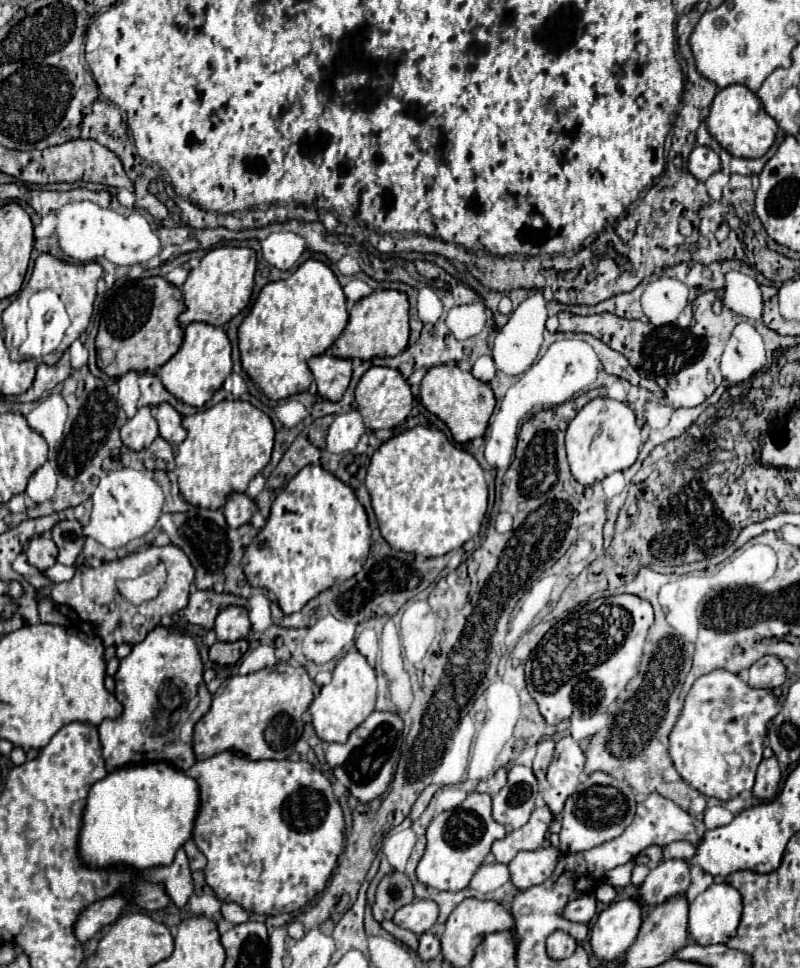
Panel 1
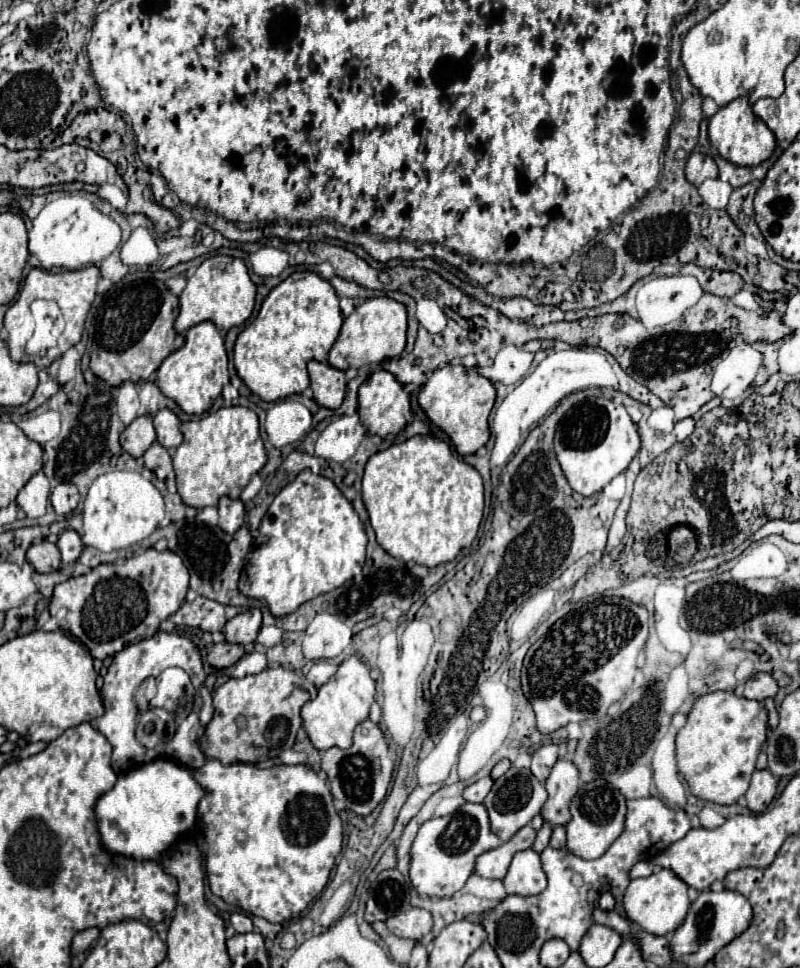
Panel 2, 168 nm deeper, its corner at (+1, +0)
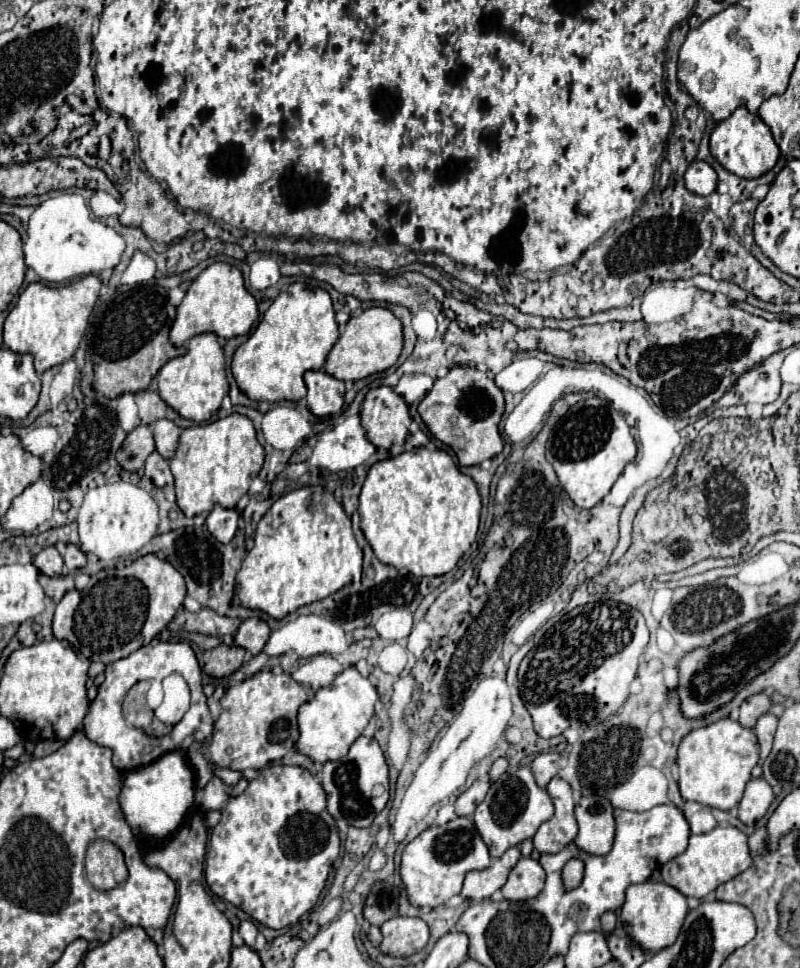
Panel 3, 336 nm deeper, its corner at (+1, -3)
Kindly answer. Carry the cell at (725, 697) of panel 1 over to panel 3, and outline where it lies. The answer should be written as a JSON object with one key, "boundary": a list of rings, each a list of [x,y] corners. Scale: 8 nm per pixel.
{"boundary":[[[724,718],[684,736],[676,762],[680,768],[678,784],[684,800],[692,800],[718,810],[730,810],[742,800],[744,788],[750,780],[750,770],[758,762],[758,740],[754,730],[744,730],[738,722]]]}

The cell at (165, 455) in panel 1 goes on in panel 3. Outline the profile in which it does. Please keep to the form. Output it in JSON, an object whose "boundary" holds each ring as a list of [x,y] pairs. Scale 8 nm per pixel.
{"boundary":[[[152,452],[152,454],[146,458],[144,468],[144,474],[148,476],[158,488],[164,488],[164,486],[172,486],[172,484],[174,484],[172,472],[170,472],[170,462],[168,462],[166,458],[162,458],[158,452]]]}

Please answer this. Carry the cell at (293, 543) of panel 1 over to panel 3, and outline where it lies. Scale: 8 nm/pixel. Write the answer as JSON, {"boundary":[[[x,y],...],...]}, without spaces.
{"boundary":[[[306,486],[278,498],[272,508],[262,516],[254,532],[254,548],[244,558],[240,572],[236,576],[236,596],[244,608],[262,610],[274,620],[282,620],[286,614],[306,606],[310,602],[322,600],[336,590],[344,588],[362,574],[362,550],[352,534],[350,518],[346,516],[342,504],[322,486]]]}

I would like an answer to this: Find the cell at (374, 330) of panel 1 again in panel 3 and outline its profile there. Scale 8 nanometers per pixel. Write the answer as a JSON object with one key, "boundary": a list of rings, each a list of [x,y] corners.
{"boundary":[[[374,306],[374,308],[364,310],[360,316],[350,318],[350,322],[346,324],[346,330],[342,332],[342,336],[330,350],[324,370],[338,380],[356,382],[370,374],[384,372],[390,366],[394,366],[400,352],[402,352],[402,324],[400,324],[400,320],[388,308]]]}

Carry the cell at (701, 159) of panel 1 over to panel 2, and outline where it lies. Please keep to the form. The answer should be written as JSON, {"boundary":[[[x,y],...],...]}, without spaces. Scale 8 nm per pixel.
{"boundary":[[[692,151],[692,155],[688,157],[688,163],[686,163],[686,179],[692,185],[700,187],[702,181],[708,177],[718,177],[716,161],[710,155],[704,155],[700,151]]]}

